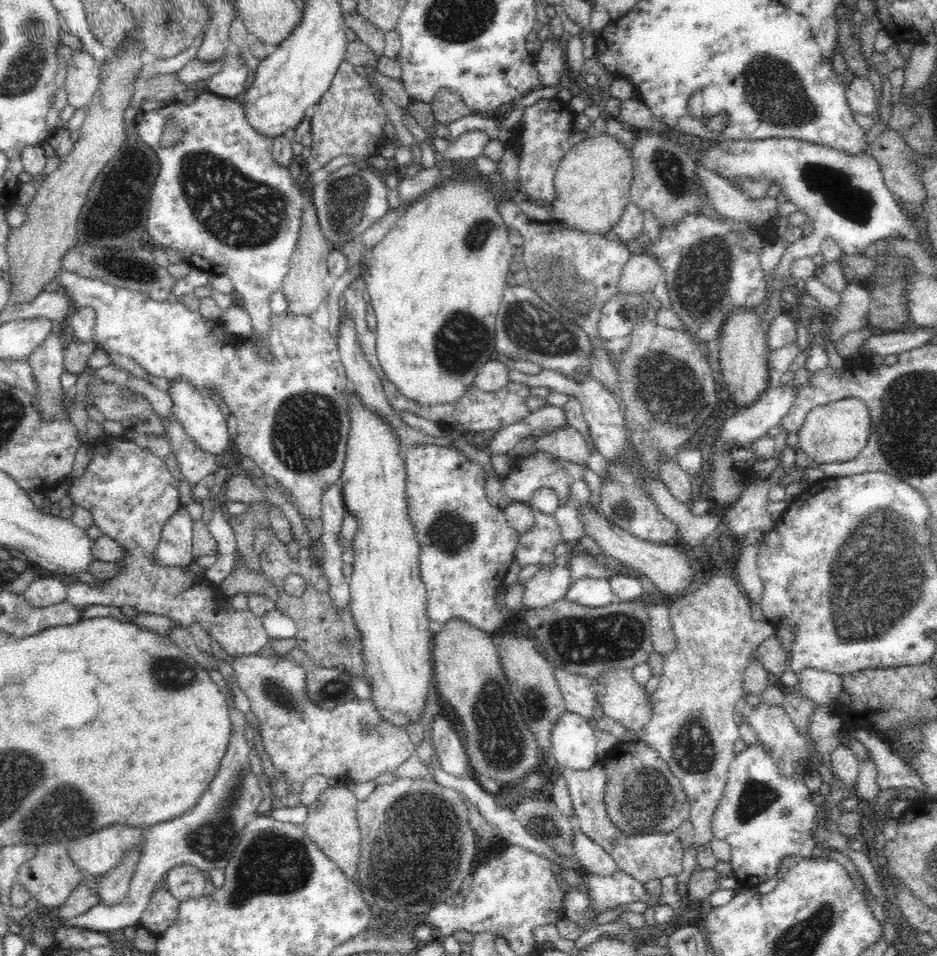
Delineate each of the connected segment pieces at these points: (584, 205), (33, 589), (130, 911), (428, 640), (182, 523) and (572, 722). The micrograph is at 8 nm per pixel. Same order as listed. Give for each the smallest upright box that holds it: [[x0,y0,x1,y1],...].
[[550,133,634,235],[23,577,67,608],[64,707,264,935],[338,312,438,728],[156,506,194,567],[550,712,600,770]]

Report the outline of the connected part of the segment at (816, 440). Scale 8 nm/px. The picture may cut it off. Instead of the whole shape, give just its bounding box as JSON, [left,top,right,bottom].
[797,398,872,464]

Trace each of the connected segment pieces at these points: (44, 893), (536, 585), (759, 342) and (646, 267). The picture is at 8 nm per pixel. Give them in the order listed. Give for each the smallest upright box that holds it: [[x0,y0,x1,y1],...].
[[16,840,83,911],[523,561,575,608],[718,308,770,409],[617,251,664,294]]

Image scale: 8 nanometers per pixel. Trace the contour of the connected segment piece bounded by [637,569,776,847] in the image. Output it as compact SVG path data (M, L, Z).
M711 569L704 580L690 592L679 596L669 607L669 617L678 639L678 645L667 652L664 657L664 668L659 676L659 685L651 692L652 716L648 724L637 731L638 740L660 753L672 774L680 779L688 795L690 804L689 821L694 825L696 844L703 846L712 842L712 815L720 802L725 789L728 769L734 753L734 742L739 738L739 720L735 708L743 699L745 670L749 655L758 645L774 634L775 626L769 621L754 622L750 604L752 601L731 577L716 574Z

